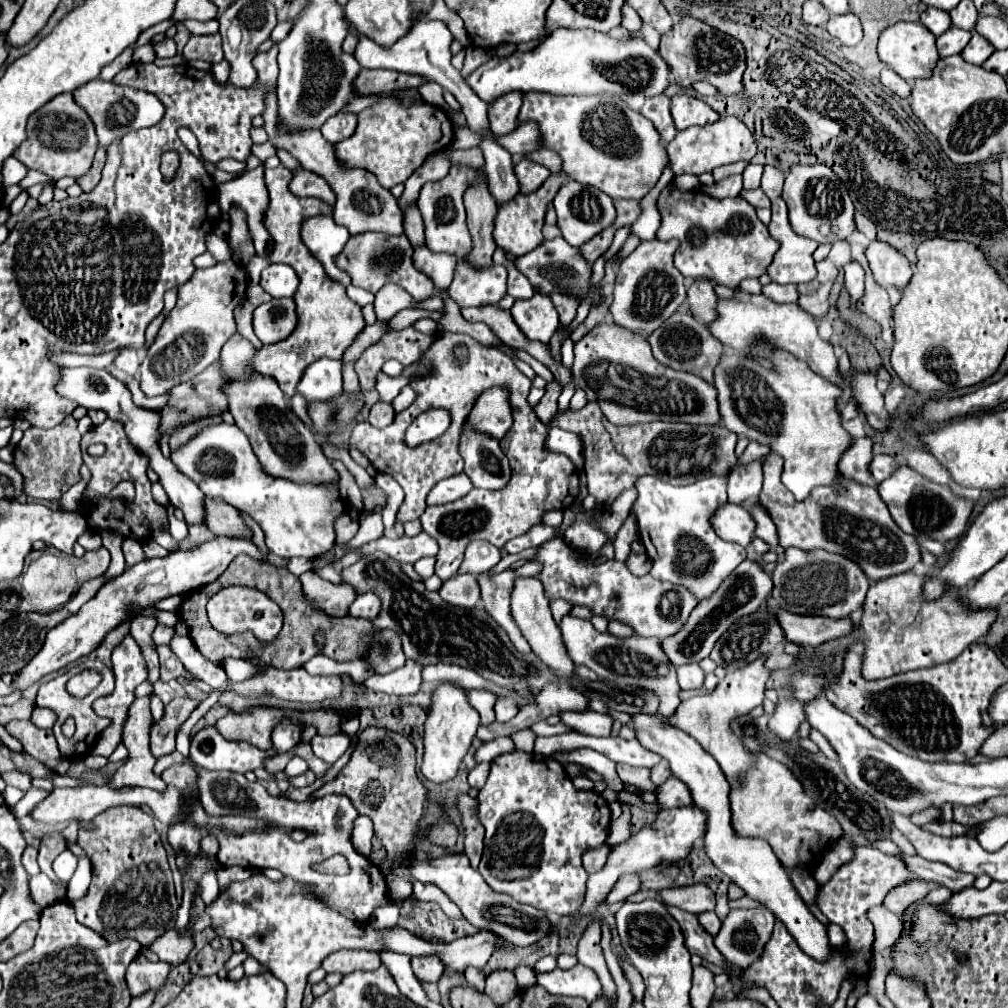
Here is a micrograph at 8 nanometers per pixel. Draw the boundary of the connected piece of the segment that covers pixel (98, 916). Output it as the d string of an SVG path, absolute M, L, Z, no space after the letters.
M114 807L96 815L92 825L94 829L80 825L76 837L76 843L92 861L90 889L82 899L72 903L76 919L88 927L110 927L112 931L106 931L106 939L110 941L134 937L142 945L150 945L158 935L176 925L180 907L166 849L154 829L152 817L138 807Z

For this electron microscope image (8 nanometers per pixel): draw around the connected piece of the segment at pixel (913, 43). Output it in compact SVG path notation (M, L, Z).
M898 21L890 27L886 27L878 39L878 57L888 63L902 79L912 83L914 79L930 77L936 61L938 61L938 51L936 51L936 37L922 27L922 23L906 23Z

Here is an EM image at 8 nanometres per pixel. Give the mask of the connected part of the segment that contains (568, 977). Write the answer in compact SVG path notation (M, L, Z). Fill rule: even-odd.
M580 963L570 971L562 971L560 967L556 967L554 971L538 973L536 977L538 985L542 985L552 995L582 997L588 1005L602 997L602 985L598 981L598 975Z

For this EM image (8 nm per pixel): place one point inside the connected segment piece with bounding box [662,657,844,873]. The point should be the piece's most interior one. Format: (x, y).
(772, 805)

